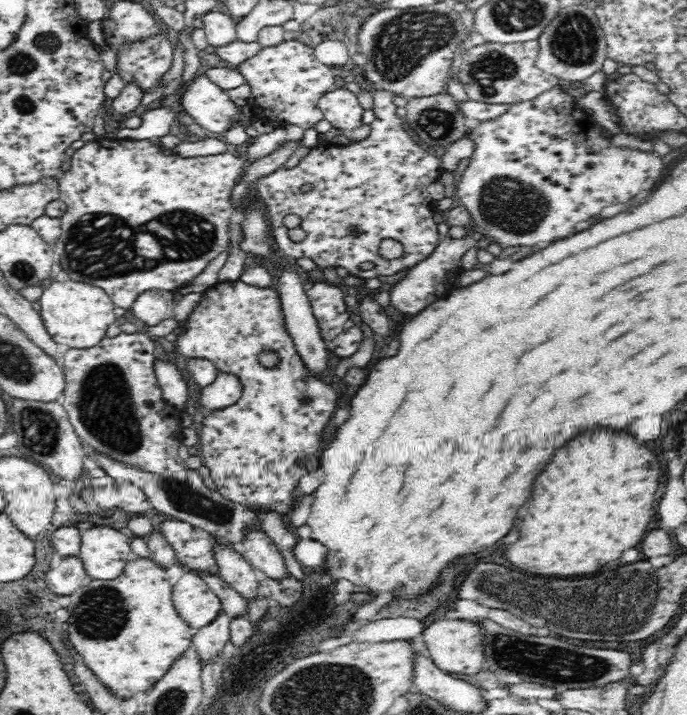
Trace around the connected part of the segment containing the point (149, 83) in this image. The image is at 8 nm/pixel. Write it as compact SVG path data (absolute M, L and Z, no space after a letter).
M170 33L122 46L117 53L118 74L124 83L134 80L146 93L170 69L173 64L172 54L174 40Z

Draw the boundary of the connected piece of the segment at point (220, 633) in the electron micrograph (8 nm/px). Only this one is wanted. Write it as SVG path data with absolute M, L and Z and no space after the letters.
M224 610L218 612L217 618L210 624L200 627L192 637L192 642L202 657L202 666L205 661L222 649L224 643L230 638L231 617Z

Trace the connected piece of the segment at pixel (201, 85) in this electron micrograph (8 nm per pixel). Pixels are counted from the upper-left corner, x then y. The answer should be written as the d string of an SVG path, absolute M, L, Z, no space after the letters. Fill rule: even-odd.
M206 76L194 77L182 87L182 91L180 105L184 114L208 132L225 133L233 125L232 118L242 114L223 88L212 83Z

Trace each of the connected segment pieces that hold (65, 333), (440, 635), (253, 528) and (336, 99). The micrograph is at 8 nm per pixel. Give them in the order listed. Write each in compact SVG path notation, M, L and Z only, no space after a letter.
M70 278L54 280L43 290L38 302L40 316L52 338L57 344L66 344L70 348L90 348L100 344L108 326L117 319L116 306L104 289Z
M440 618L424 630L423 640L431 653L436 666L446 673L460 674L480 673L484 660L484 627L483 622L467 619Z
M248 525L243 528L243 537L235 546L244 555L246 561L256 568L259 575L266 575L275 580L286 578L288 570L285 559L274 540L268 536L261 525Z
M344 87L327 91L319 101L320 111L330 127L344 129L346 134L362 126L364 110L358 102L358 96Z

